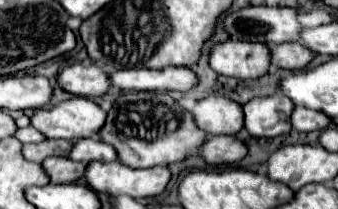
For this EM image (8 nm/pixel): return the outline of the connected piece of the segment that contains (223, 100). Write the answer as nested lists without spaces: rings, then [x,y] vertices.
[[[207,97],[191,109],[195,125],[207,135],[235,135],[243,127],[241,105],[227,97]]]

